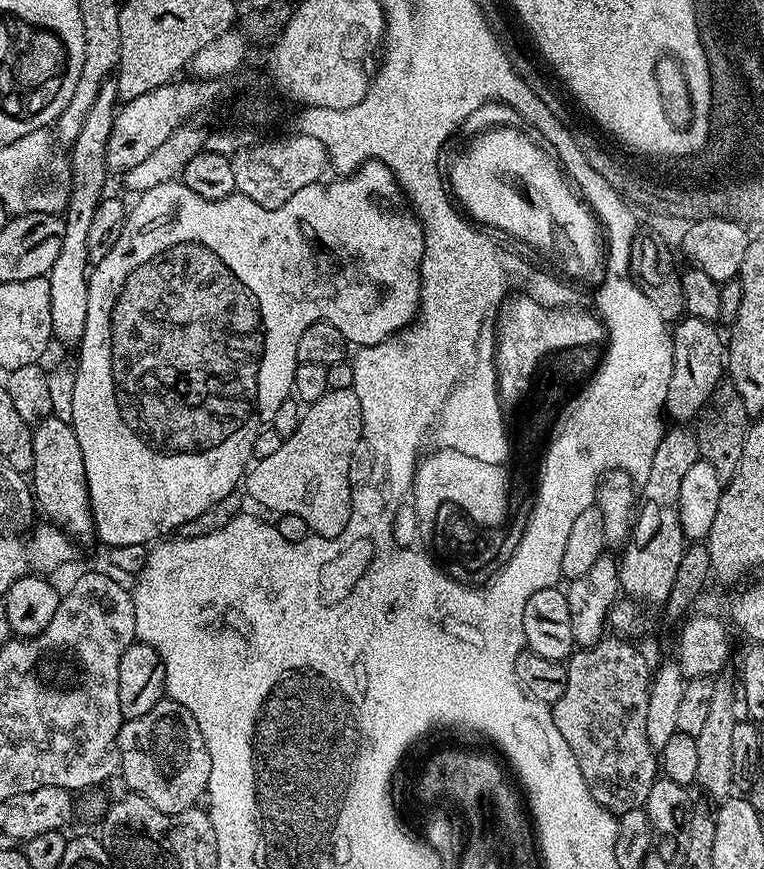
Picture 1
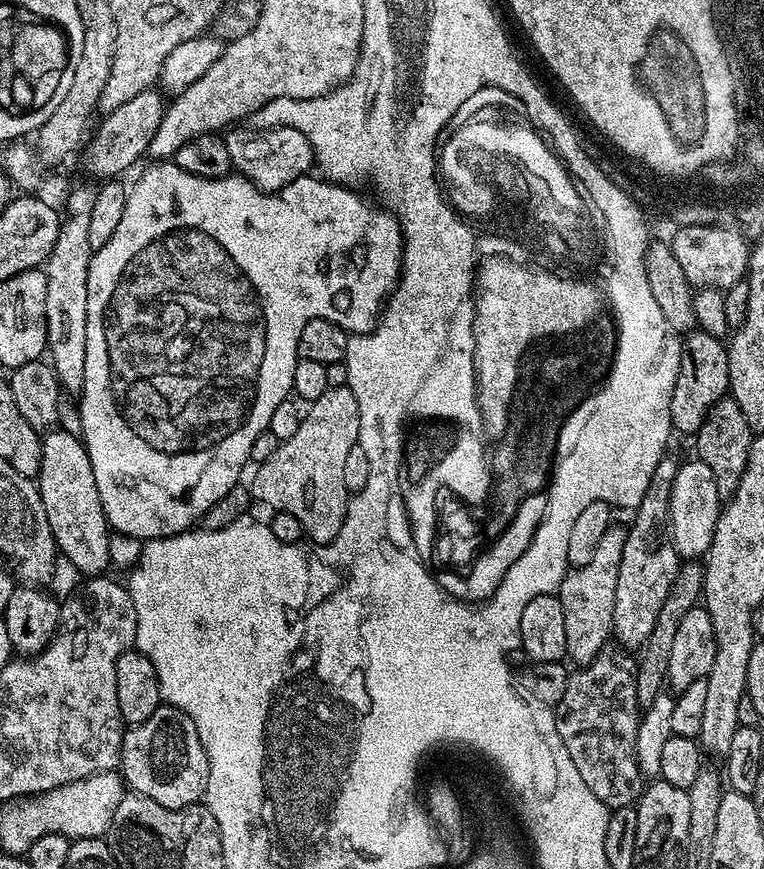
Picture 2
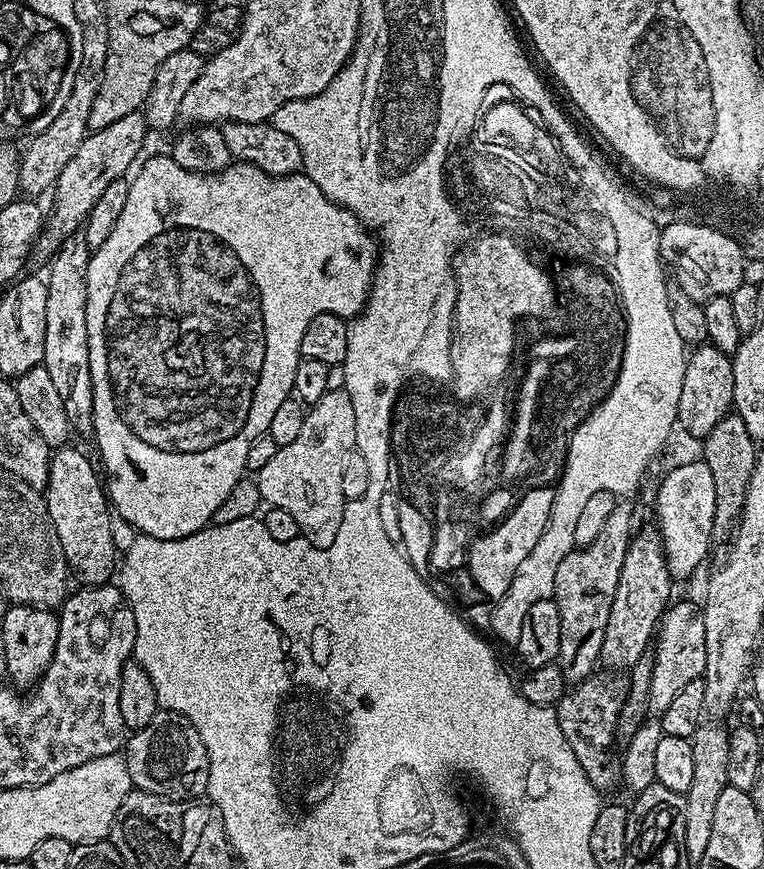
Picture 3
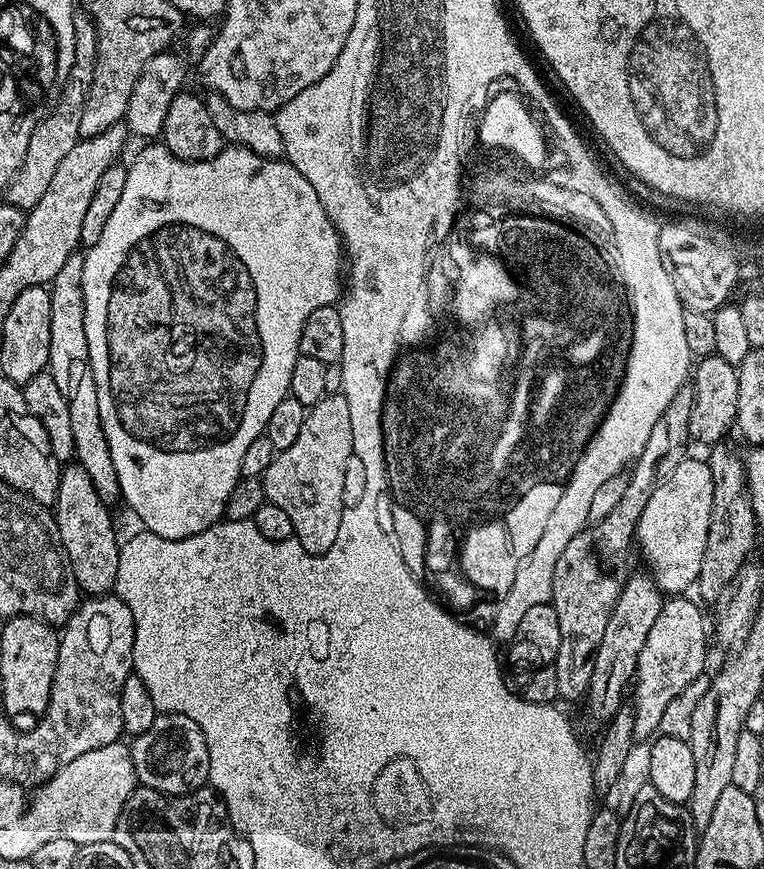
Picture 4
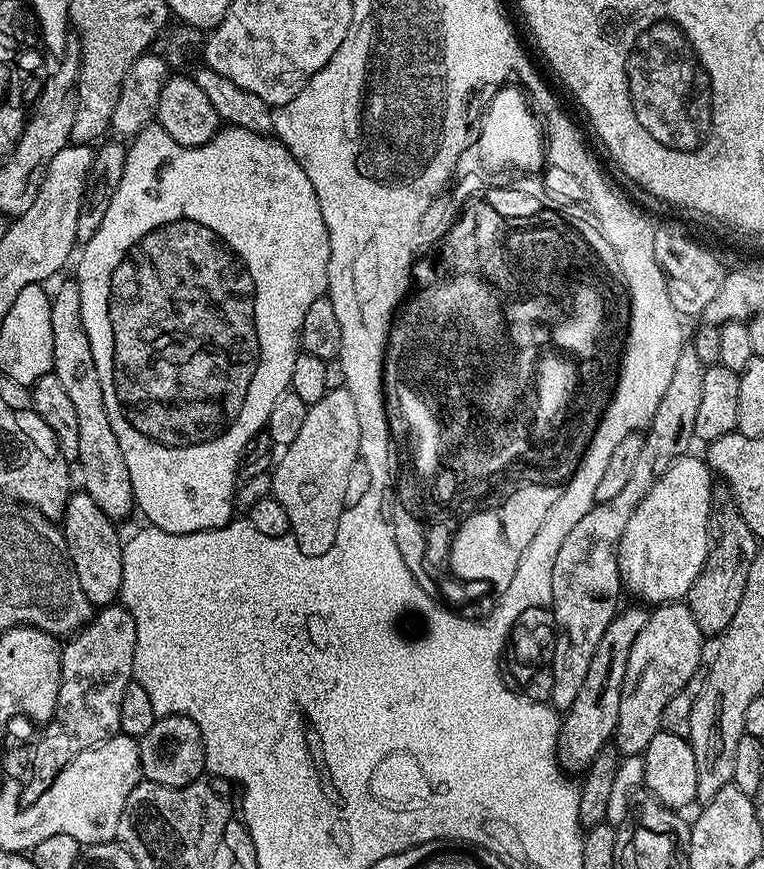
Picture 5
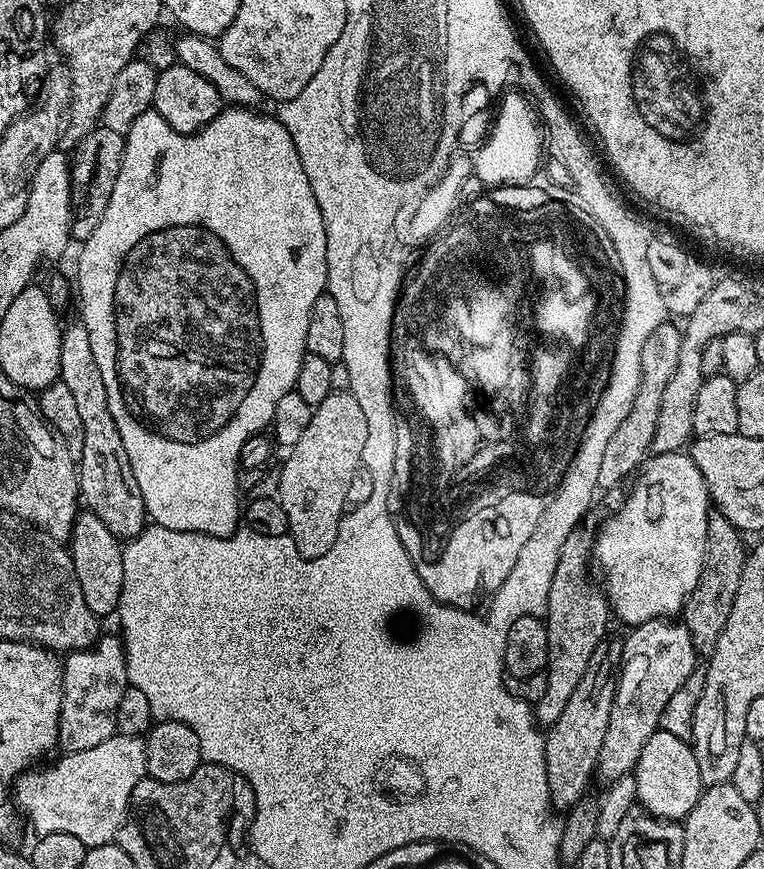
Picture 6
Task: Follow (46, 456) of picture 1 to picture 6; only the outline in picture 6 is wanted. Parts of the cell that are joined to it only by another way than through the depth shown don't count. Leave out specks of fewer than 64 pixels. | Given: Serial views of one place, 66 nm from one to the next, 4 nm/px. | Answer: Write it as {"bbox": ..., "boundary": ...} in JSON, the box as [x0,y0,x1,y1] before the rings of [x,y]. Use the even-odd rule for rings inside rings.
{"bbox":[70,510,122,618],"boundary":[[[87,510],[81,511],[72,523],[70,551],[74,562],[74,574],[78,574],[78,586],[82,586],[82,598],[97,618],[105,618],[120,607],[122,594],[122,541],[110,534],[98,516]]]}

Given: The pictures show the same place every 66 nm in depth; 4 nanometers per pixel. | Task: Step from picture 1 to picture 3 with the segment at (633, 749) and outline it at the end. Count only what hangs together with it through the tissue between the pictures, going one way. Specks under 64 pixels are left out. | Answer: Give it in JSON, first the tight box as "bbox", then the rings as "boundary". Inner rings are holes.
{"bbox":[554,670,629,794],"boundary":[[[597,670],[581,684],[571,685],[554,706],[558,726],[562,726],[562,734],[566,742],[570,742],[570,750],[574,750],[574,758],[578,758],[582,770],[586,770],[586,778],[590,778],[601,794],[608,794],[622,780],[621,761],[617,753],[616,756],[612,753],[612,744],[617,743],[616,723],[622,702],[626,702],[628,681],[629,677],[619,671]]]}

